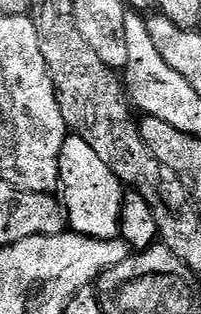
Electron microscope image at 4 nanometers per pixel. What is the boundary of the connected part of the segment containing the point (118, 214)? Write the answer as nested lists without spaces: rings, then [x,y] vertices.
[[[78,154],[78,158],[60,158],[58,161],[60,201],[66,212],[69,229],[96,240],[119,237],[122,228],[122,181],[96,154]]]

